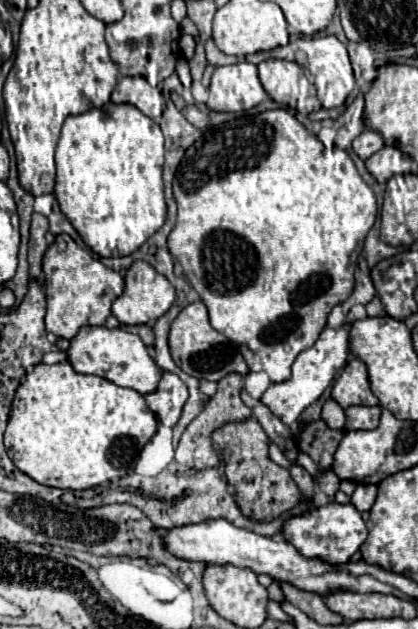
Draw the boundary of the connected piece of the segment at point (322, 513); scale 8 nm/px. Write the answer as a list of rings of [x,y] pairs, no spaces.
[[[330,502],[326,506],[318,506],[310,510],[306,516],[296,516],[284,524],[284,532],[288,542],[292,542],[304,556],[318,556],[326,562],[338,566],[350,560],[350,556],[362,546],[368,536],[366,522],[362,520],[360,512],[352,504],[338,504]]]

